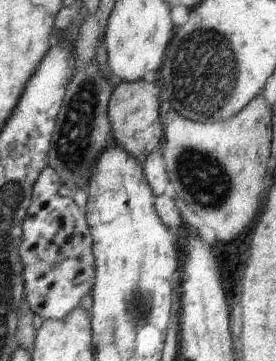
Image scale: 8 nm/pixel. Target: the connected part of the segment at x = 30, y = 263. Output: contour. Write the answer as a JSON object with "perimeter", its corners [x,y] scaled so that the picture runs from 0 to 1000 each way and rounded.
{"perimeter":[[[170,463],[127,507],[112,565],[94,587],[80,626],[80,673],[69,690],[80,720],[80,773],[91,828],[123,873],[159,886],[232,884],[257,861],[293,850],[293,828],[337,803],[348,767],[348,731],[333,701],[333,648],[312,612],[308,587],[257,546],[217,546],[210,526],[225,512],[207,479]]]}

